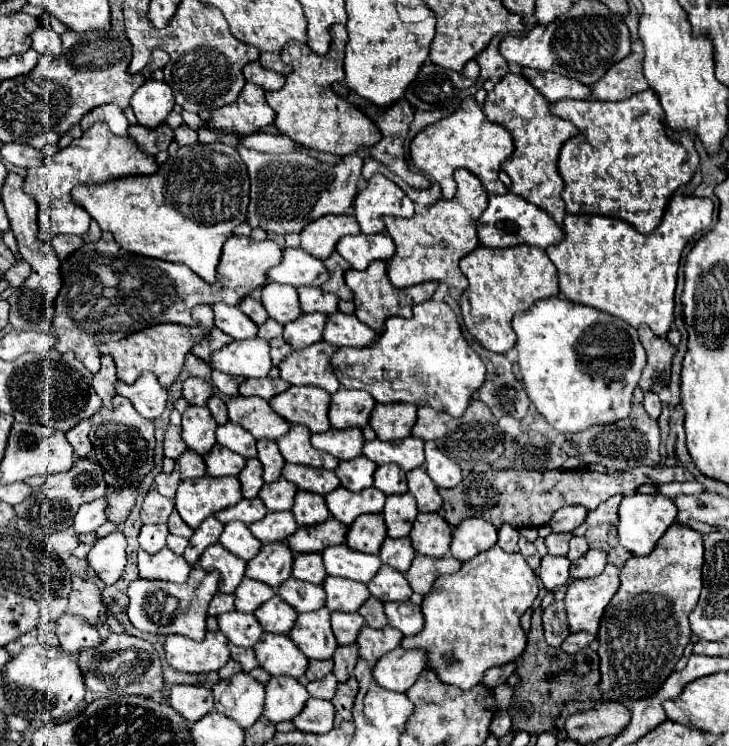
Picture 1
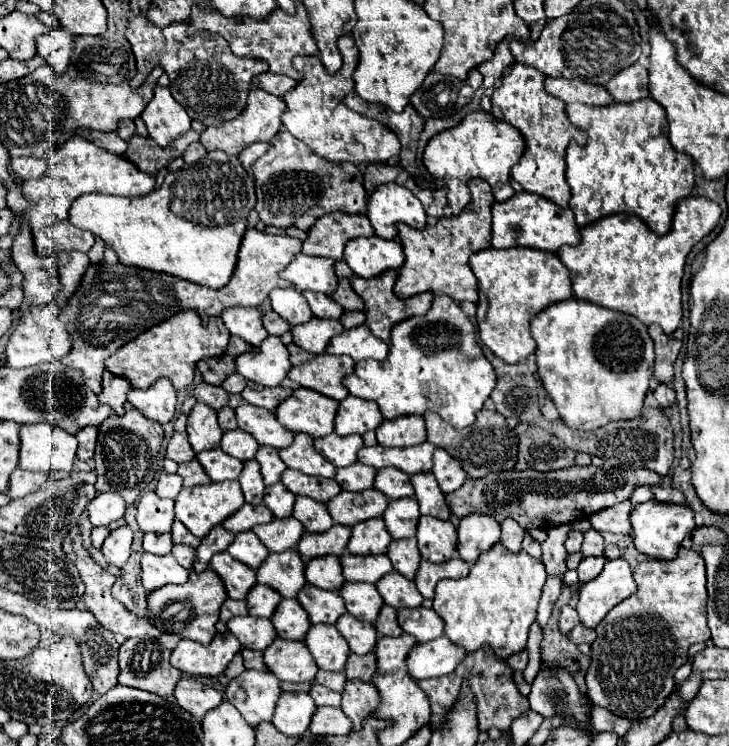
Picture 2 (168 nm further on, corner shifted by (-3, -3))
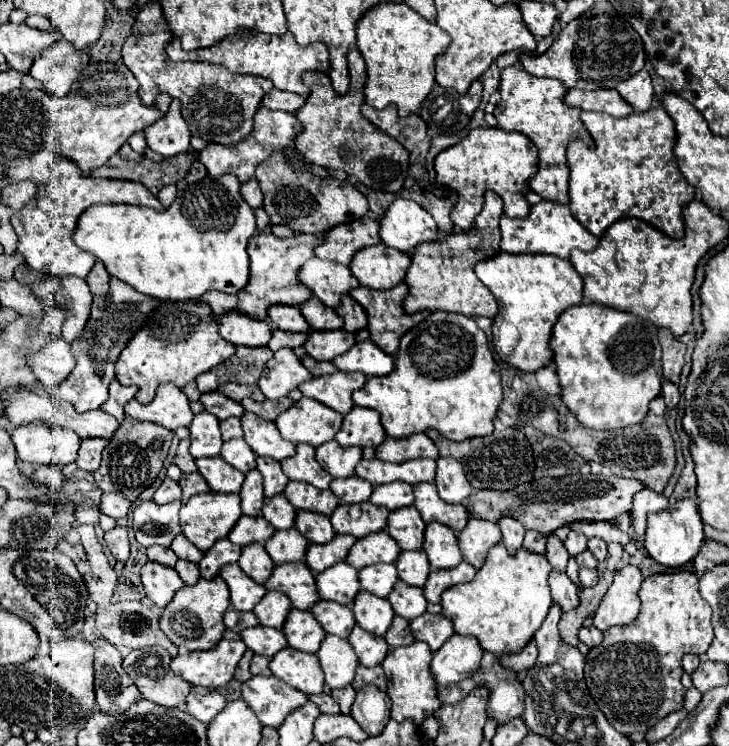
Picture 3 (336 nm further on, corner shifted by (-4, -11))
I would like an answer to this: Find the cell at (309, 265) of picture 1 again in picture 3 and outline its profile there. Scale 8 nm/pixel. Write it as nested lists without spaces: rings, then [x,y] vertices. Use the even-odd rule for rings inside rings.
[[[311,258],[297,272],[299,282],[311,290],[313,296],[323,300],[323,304],[335,308],[341,302],[341,294],[357,288],[359,282],[351,274],[351,270],[343,264],[335,264],[331,260]]]

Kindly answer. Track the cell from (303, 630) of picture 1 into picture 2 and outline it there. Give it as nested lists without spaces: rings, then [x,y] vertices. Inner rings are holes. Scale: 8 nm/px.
[[[316,624],[306,634],[304,642],[310,648],[320,670],[330,670],[330,672],[344,670],[350,648],[344,636],[336,630],[336,626]]]

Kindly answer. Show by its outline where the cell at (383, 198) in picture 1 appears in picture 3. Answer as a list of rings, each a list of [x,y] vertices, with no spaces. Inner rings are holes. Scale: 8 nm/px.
[[[397,198],[379,220],[379,236],[389,248],[409,252],[417,244],[435,240],[437,224],[417,202]]]

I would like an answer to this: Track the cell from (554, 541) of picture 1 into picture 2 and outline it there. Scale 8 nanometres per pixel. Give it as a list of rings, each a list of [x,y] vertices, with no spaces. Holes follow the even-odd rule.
[[[570,530],[570,532],[568,532],[568,540],[566,540],[566,550],[568,550],[568,554],[572,554],[572,552],[580,552],[582,540],[584,540],[582,532],[578,532],[578,530]]]

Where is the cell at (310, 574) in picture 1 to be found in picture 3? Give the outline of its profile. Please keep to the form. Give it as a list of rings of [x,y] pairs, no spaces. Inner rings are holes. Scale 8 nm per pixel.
[[[339,562],[315,576],[319,598],[333,600],[339,604],[353,604],[357,592],[361,590],[357,568],[351,568],[347,562]]]

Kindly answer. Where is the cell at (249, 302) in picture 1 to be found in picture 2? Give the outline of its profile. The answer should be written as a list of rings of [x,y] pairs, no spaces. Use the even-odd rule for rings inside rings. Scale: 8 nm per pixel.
[[[268,312],[264,314],[264,328],[268,330],[268,334],[276,334],[276,336],[282,336],[286,332],[290,332],[290,324],[286,320],[282,320],[278,314],[274,312]]]

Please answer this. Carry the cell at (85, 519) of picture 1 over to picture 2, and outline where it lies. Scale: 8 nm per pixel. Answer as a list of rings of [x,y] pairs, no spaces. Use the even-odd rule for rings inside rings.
[[[114,492],[98,494],[88,504],[88,518],[94,526],[108,526],[110,522],[122,518],[124,512],[126,512],[126,502],[122,500],[122,496]]]

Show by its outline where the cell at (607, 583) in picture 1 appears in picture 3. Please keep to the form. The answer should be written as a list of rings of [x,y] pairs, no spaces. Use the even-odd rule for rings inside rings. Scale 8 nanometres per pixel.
[[[623,566],[615,572],[613,584],[605,592],[599,608],[593,614],[593,626],[605,632],[611,626],[631,624],[641,610],[641,600],[637,590],[643,582],[641,570],[637,566]]]

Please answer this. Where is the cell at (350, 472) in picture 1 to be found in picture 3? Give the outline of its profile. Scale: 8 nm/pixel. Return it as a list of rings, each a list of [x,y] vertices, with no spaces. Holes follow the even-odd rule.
[[[357,476],[337,478],[331,482],[331,492],[339,498],[339,502],[355,504],[355,502],[369,500],[373,492],[373,484],[367,484],[367,480],[359,480]]]

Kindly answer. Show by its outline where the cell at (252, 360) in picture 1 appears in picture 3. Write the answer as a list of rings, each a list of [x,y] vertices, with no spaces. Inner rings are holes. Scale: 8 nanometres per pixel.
[[[279,348],[271,358],[271,368],[263,370],[263,376],[257,382],[257,388],[267,398],[287,396],[301,382],[309,380],[311,374],[301,364],[301,360],[293,354],[291,348]]]

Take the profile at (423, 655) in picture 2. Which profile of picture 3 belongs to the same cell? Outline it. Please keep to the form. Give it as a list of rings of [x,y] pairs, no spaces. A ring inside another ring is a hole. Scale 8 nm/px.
[[[453,634],[431,660],[431,674],[437,686],[451,686],[471,678],[479,670],[483,650],[477,640]]]

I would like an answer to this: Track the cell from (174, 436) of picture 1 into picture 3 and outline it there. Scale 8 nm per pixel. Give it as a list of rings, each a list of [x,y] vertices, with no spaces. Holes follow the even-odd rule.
[[[189,440],[179,442],[179,448],[177,448],[177,454],[175,454],[173,462],[181,468],[181,472],[195,472],[197,470],[195,458],[189,454]]]

